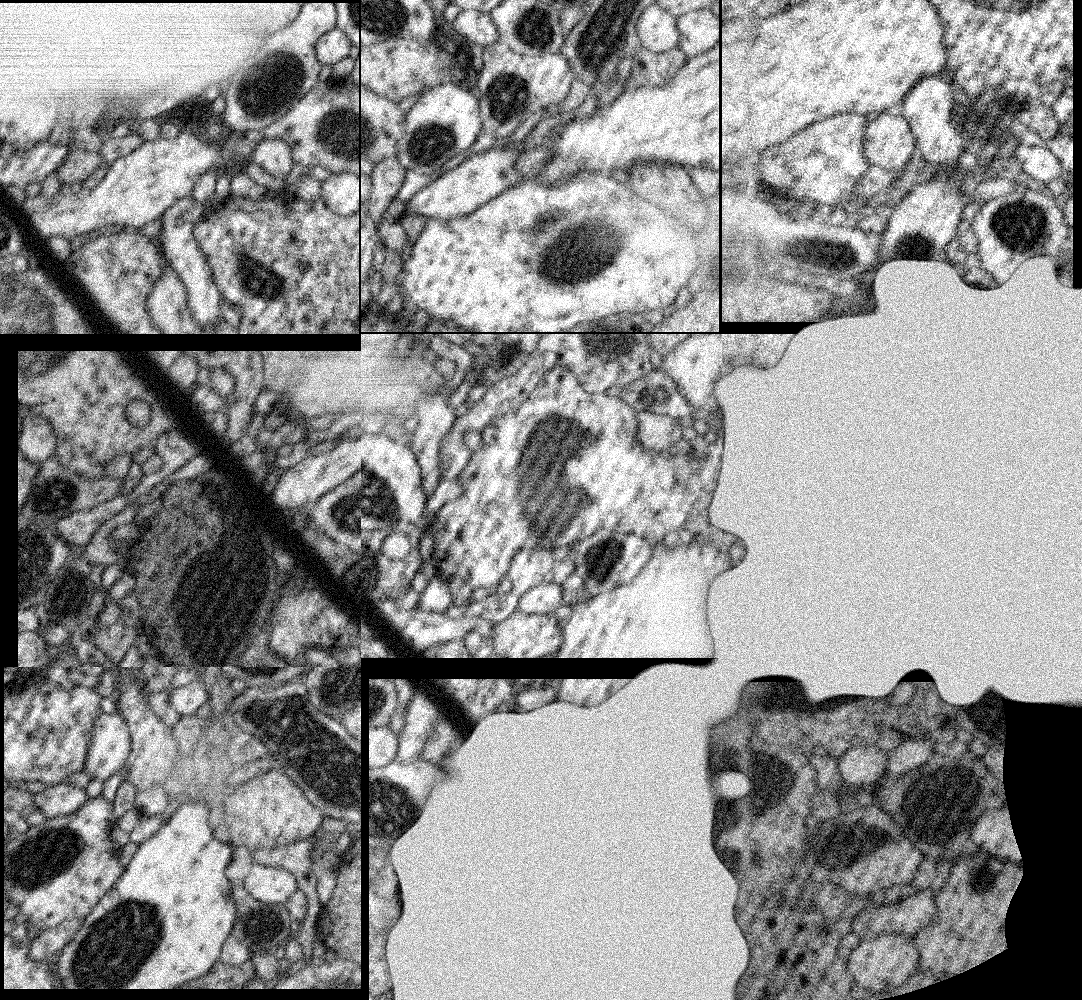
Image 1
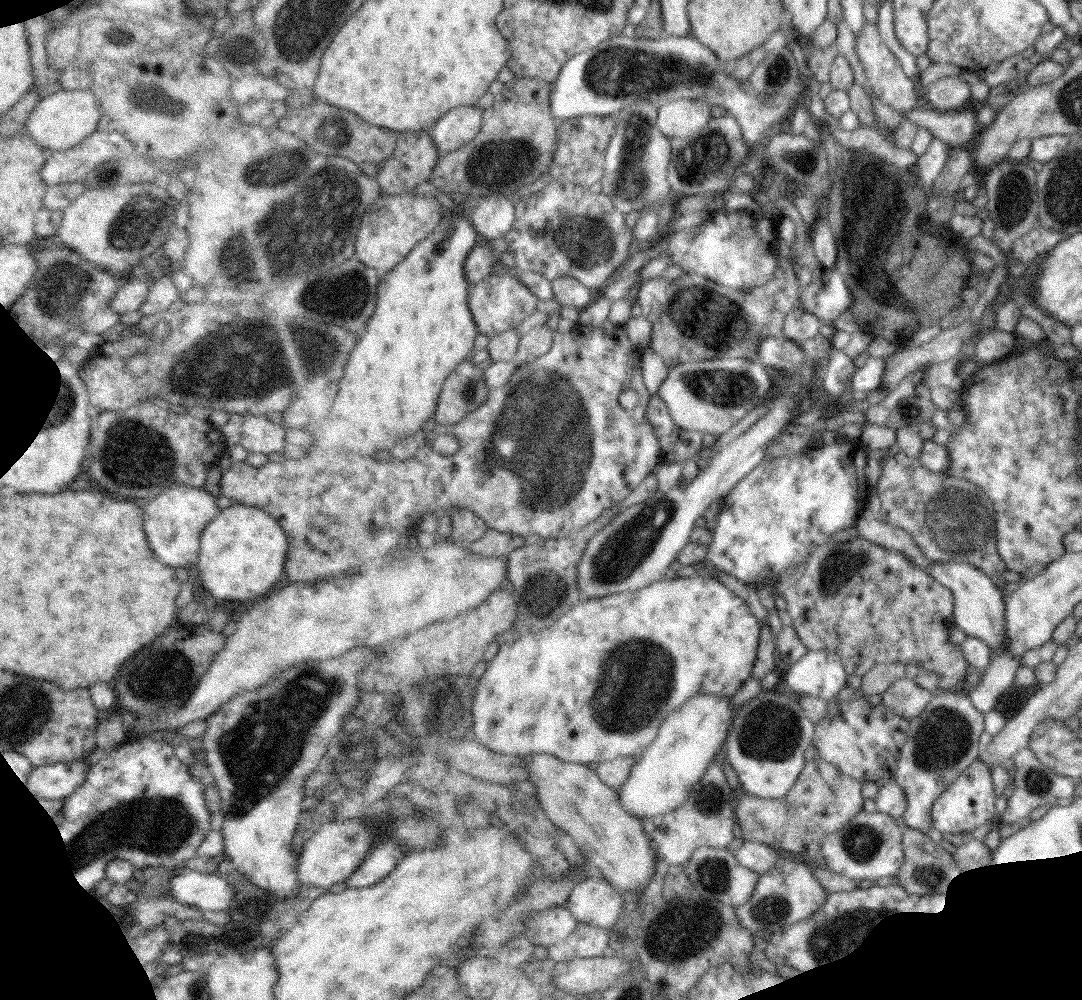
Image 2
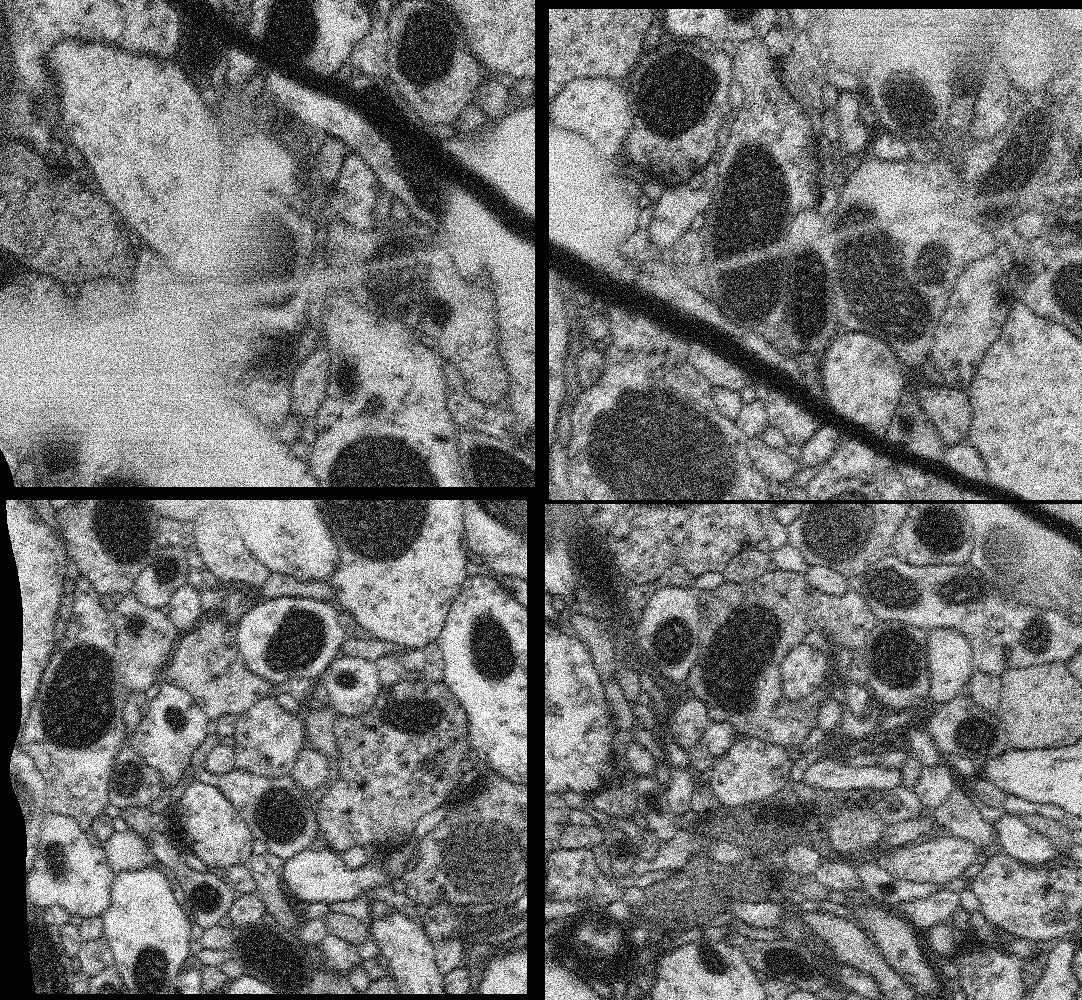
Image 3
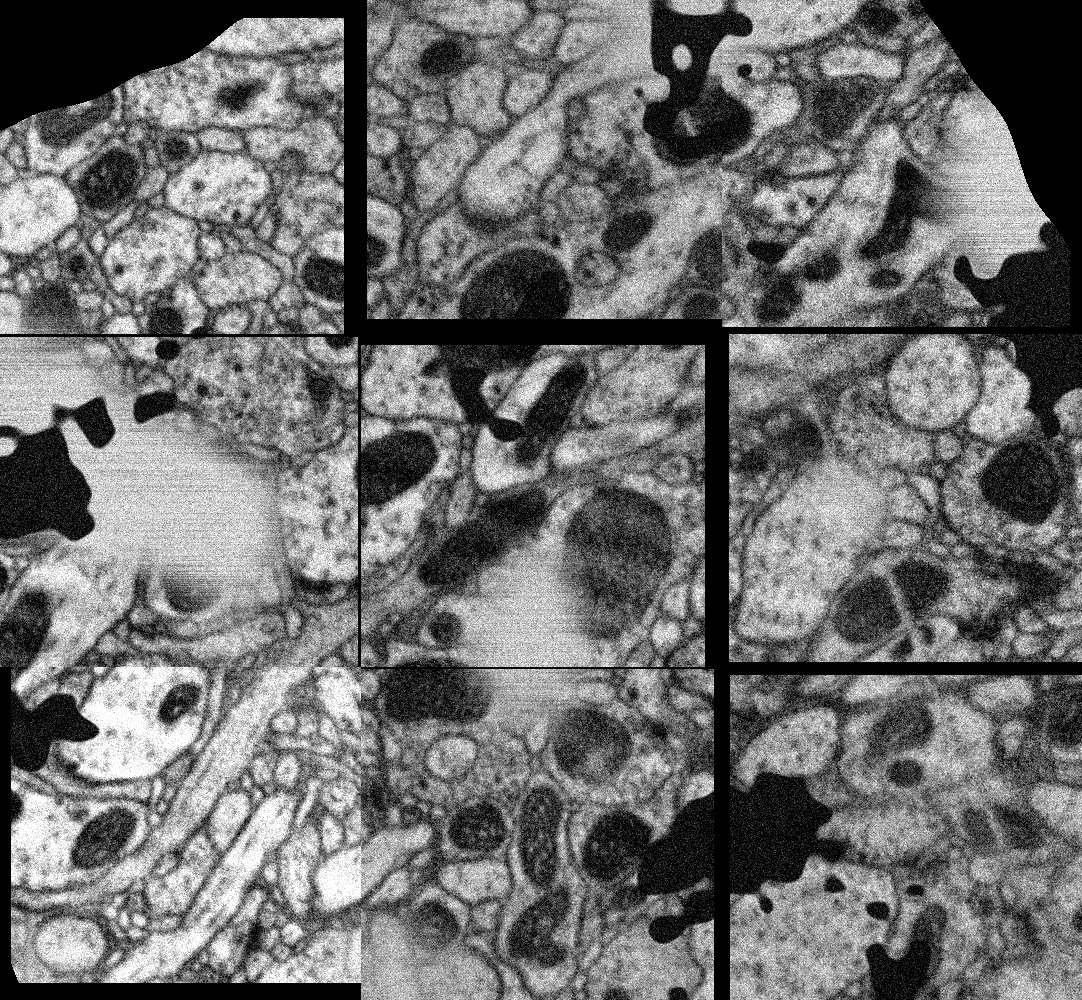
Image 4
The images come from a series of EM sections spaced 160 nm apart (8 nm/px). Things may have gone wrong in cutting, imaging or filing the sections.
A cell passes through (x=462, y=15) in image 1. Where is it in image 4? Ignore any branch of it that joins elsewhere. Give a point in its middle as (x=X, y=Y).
(x=376, y=139)

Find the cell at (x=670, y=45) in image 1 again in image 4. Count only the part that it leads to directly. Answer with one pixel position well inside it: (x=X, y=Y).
(x=526, y=87)

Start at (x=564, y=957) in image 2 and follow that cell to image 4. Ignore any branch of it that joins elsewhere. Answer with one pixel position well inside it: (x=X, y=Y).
(x=535, y=41)

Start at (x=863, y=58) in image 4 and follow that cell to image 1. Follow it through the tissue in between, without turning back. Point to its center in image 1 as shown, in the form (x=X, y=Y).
(x=1043, y=163)

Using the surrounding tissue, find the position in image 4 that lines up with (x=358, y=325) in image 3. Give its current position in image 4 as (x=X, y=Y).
(x=674, y=225)

